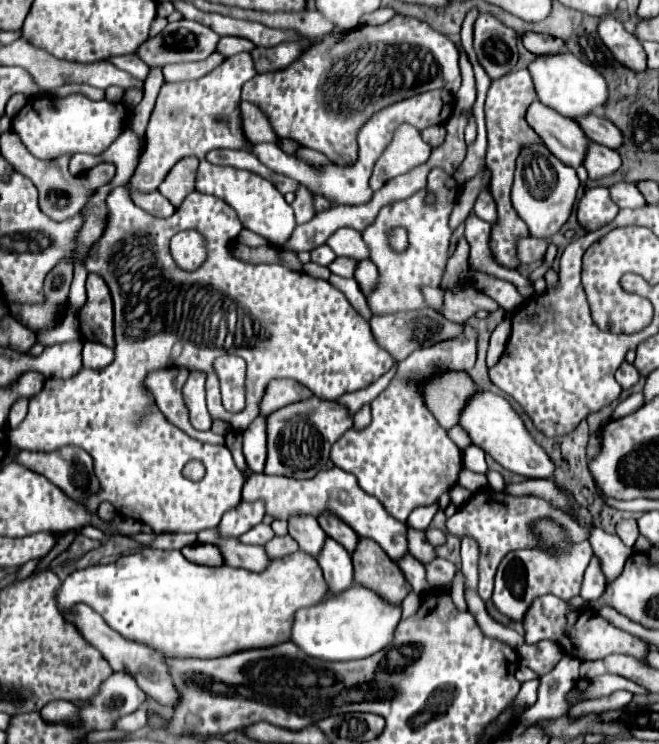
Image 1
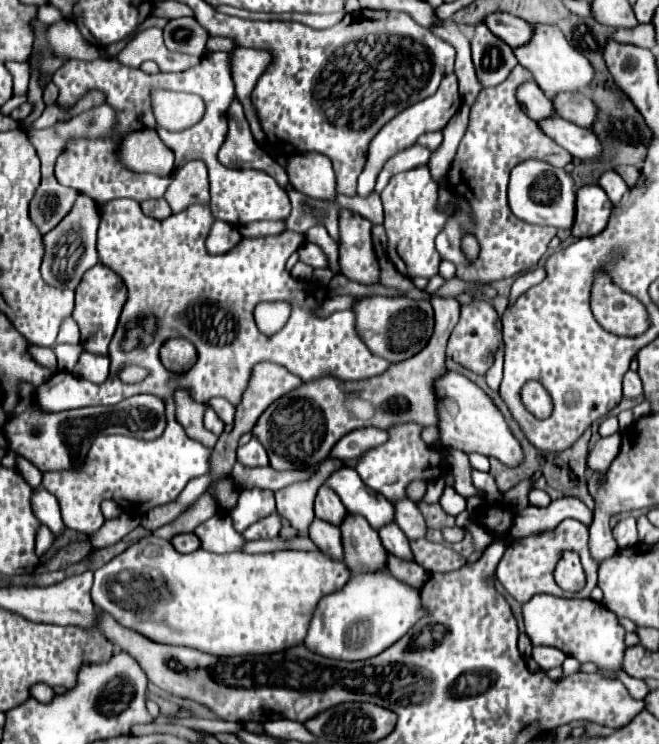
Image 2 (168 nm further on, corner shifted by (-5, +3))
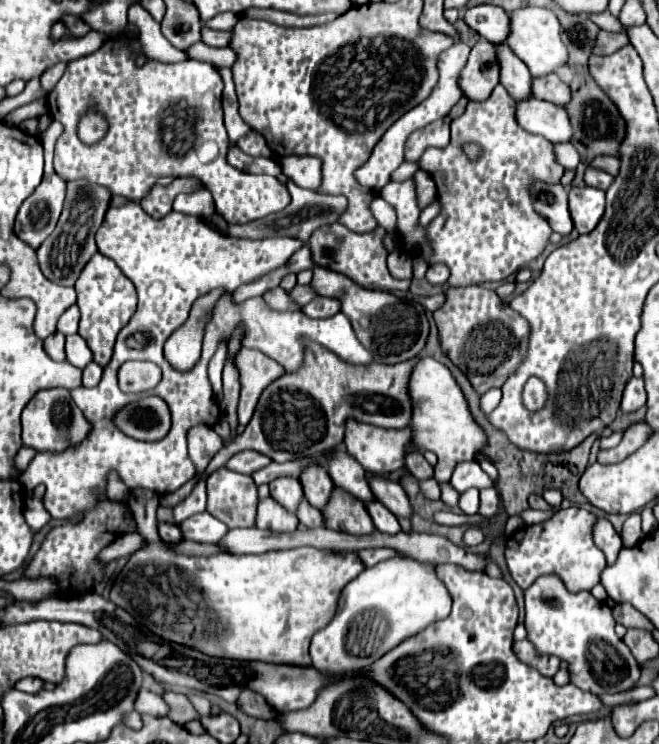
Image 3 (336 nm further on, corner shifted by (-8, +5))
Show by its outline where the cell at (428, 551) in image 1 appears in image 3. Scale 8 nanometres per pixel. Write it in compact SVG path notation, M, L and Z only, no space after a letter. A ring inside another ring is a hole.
M368 474L368 482L370 482L370 488L374 490L374 498L380 500L392 514L410 518L412 508L410 508L406 492L402 490L402 486L398 482L392 482L392 480L376 476L376 474Z

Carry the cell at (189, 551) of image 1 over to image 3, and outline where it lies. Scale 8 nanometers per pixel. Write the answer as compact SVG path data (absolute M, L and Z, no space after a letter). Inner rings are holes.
M158 522L158 534L164 542L178 542L182 540L180 528L176 524L166 524L166 522Z

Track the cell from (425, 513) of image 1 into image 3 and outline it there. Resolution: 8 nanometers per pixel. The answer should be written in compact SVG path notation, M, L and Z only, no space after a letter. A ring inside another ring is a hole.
M420 356L414 364L414 374L410 374L410 398L414 402L410 420L410 442L416 450L430 450L438 456L438 464L434 466L434 480L448 482L458 462L472 460L476 454L482 452L486 436L470 416L466 398L452 378L450 370L430 356Z

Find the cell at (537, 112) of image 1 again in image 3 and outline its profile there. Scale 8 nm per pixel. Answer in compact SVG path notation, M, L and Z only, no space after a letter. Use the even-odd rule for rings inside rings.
M494 44L494 46L498 50L498 64L500 64L500 70L502 70L500 84L508 90L508 94L514 100L528 98L532 94L532 90L530 90L532 76L528 72L528 68L506 44Z

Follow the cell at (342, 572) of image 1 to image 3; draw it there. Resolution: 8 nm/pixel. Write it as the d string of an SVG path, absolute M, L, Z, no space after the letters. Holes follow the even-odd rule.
M302 500L302 506L298 506L298 520L308 526L308 528L318 528L318 526L324 526L324 520L322 520L322 512L314 506L310 506L306 500Z

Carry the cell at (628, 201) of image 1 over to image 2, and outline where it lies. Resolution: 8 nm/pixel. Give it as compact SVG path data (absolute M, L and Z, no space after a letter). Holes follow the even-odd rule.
M605 172L599 180L599 186L607 192L609 200L613 204L619 204L619 200L623 198L623 194L629 190L629 186L625 184L625 180L617 174L617 172Z

